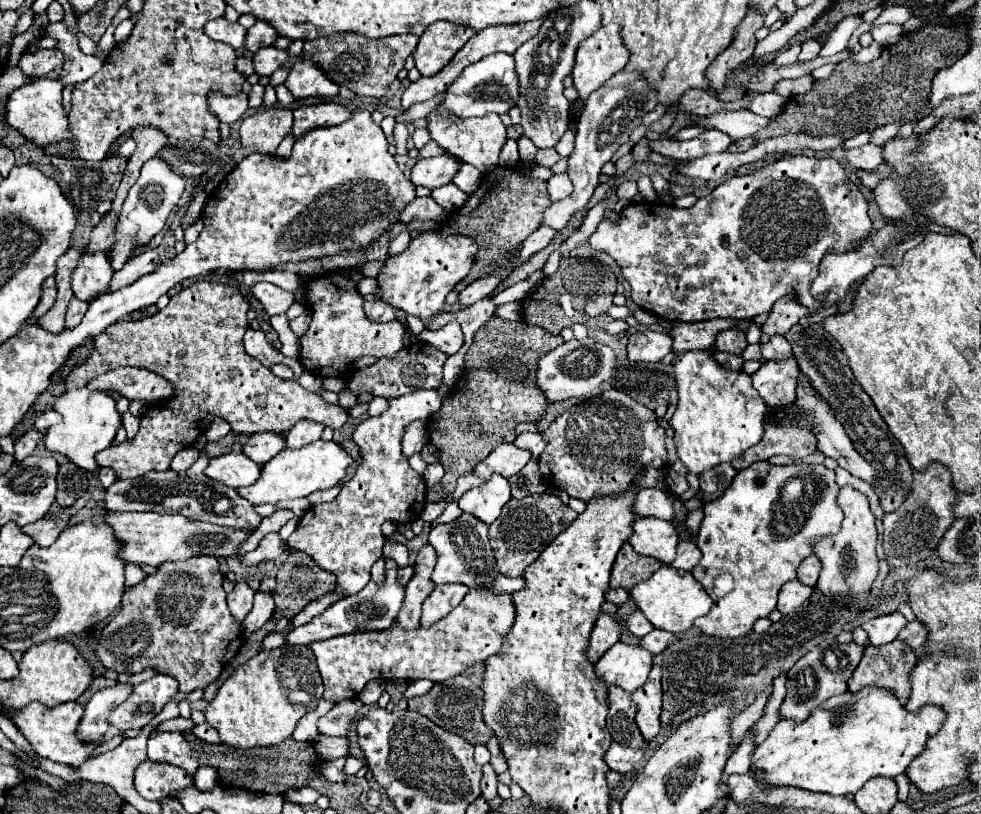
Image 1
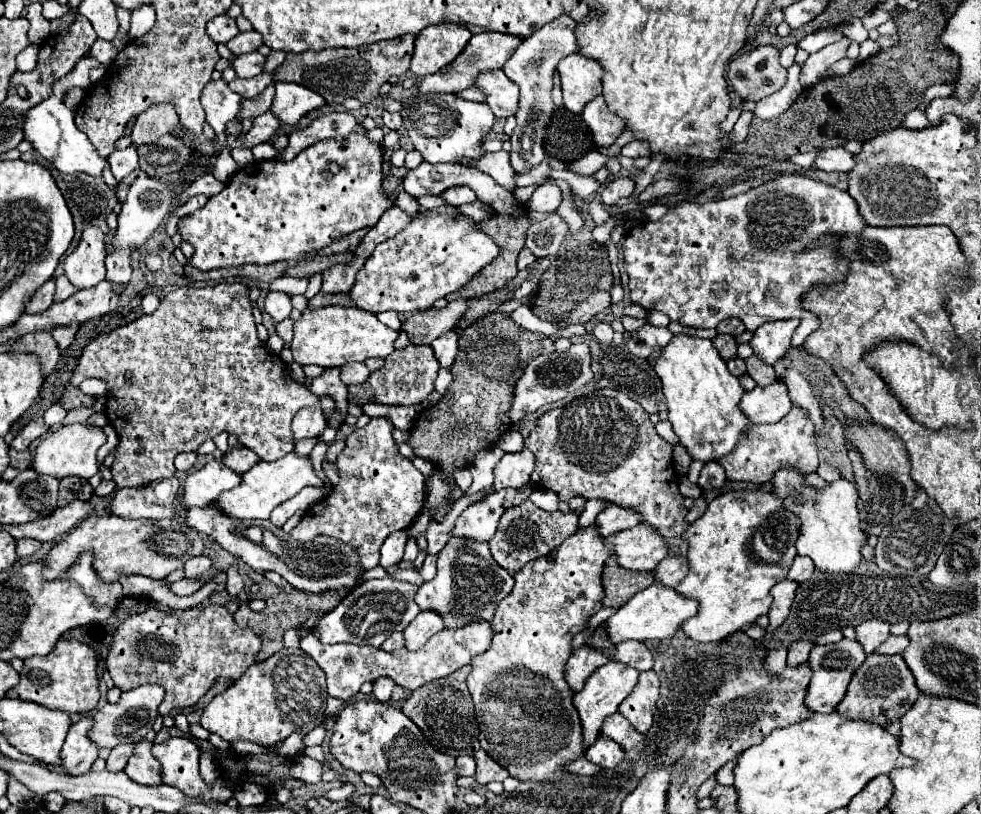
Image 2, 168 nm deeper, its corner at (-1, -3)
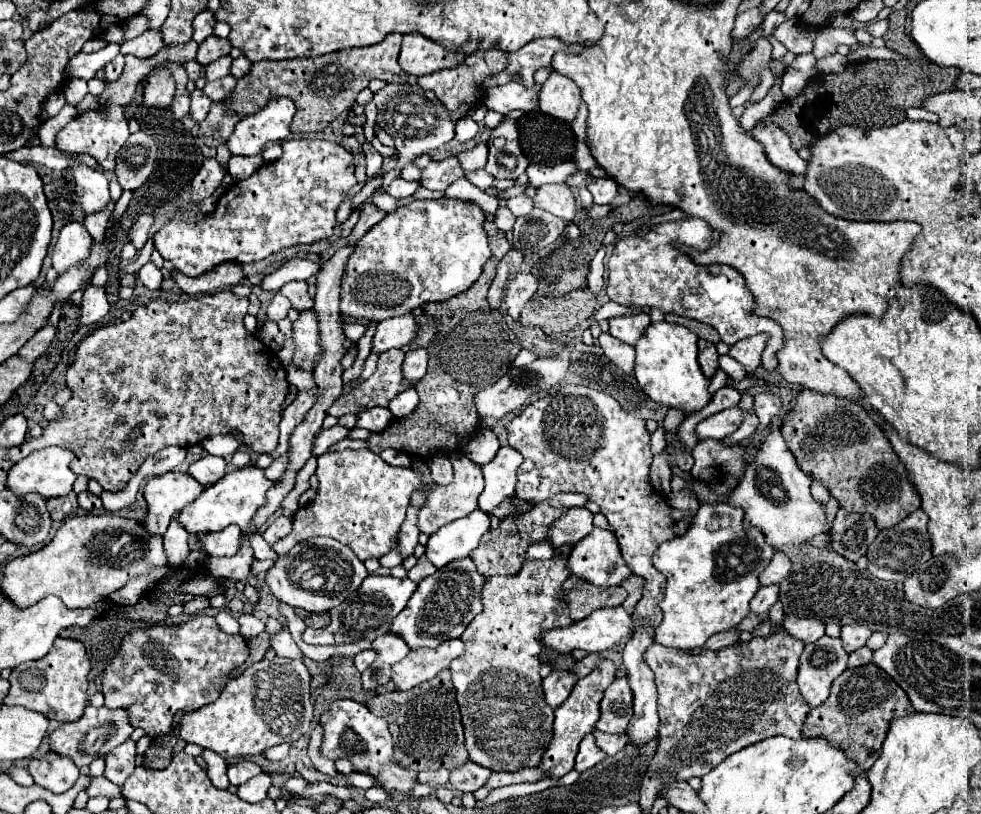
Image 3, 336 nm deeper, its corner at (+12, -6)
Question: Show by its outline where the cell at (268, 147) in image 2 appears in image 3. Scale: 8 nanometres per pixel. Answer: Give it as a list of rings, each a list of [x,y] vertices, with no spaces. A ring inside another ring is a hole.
[[[288,97],[270,99],[258,113],[246,115],[236,123],[234,133],[228,137],[232,155],[262,155],[264,143],[282,141],[290,135],[290,125],[296,105]]]

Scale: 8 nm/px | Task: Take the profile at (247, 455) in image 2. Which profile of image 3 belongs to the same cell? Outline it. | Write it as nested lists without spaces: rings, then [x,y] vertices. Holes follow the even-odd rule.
[[[206,455],[188,467],[188,473],[204,485],[212,485],[226,475],[226,461],[222,457]]]

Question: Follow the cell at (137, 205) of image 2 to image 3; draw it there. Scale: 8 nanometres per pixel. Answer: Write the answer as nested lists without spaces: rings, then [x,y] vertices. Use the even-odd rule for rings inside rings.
[[[90,285],[84,291],[84,297],[82,297],[80,325],[88,325],[88,323],[102,321],[102,317],[108,313],[108,309],[110,309],[110,303],[106,299],[106,289],[104,287]]]

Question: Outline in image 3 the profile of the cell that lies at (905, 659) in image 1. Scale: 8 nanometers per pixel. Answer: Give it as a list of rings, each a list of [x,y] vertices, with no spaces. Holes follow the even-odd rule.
[[[874,663],[856,669],[848,667],[832,683],[832,693],[828,701],[824,701],[824,705],[808,713],[804,725],[804,737],[826,735],[828,741],[832,741],[832,745],[840,745],[848,753],[848,757],[860,761],[860,773],[864,773],[878,759],[890,721],[894,717],[902,717],[912,711],[914,709],[908,695],[900,689],[896,681],[888,677],[884,669],[880,669]]]

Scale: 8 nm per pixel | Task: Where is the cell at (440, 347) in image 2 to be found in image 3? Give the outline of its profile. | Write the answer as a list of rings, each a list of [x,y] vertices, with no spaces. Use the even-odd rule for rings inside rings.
[[[414,349],[406,353],[406,361],[404,361],[404,375],[408,377],[408,381],[416,383],[426,375],[426,367],[428,367],[428,349]]]

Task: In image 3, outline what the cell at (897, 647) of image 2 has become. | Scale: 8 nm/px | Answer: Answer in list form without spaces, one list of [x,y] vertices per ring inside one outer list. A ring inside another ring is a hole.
[[[862,647],[862,649],[858,649],[856,653],[852,653],[852,655],[850,655],[848,667],[860,667],[860,665],[866,665],[866,663],[870,663],[870,661],[872,661],[872,655],[874,655],[874,651],[872,651],[872,649]]]

